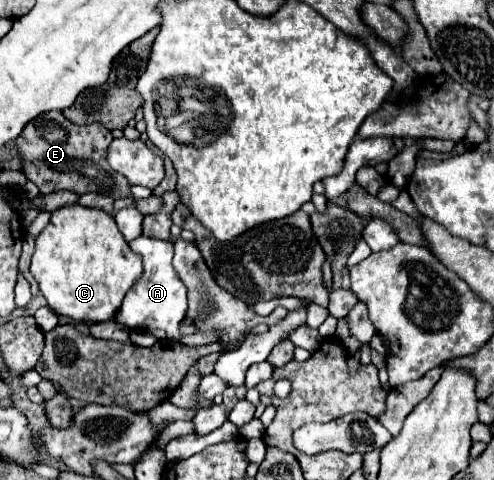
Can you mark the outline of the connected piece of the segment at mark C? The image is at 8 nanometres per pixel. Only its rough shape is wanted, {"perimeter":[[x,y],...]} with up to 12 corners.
{"perimeter":[[66,204],[30,272],[56,314],[114,318],[140,278],[110,214]]}

